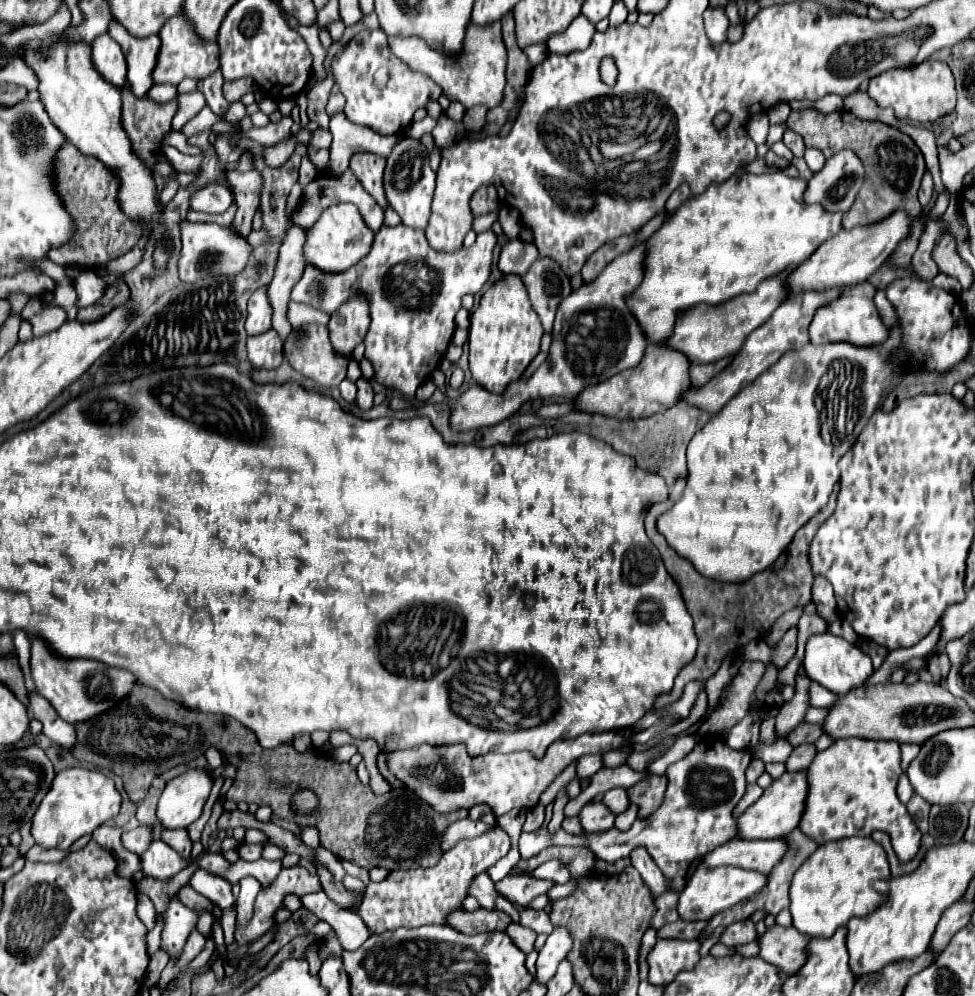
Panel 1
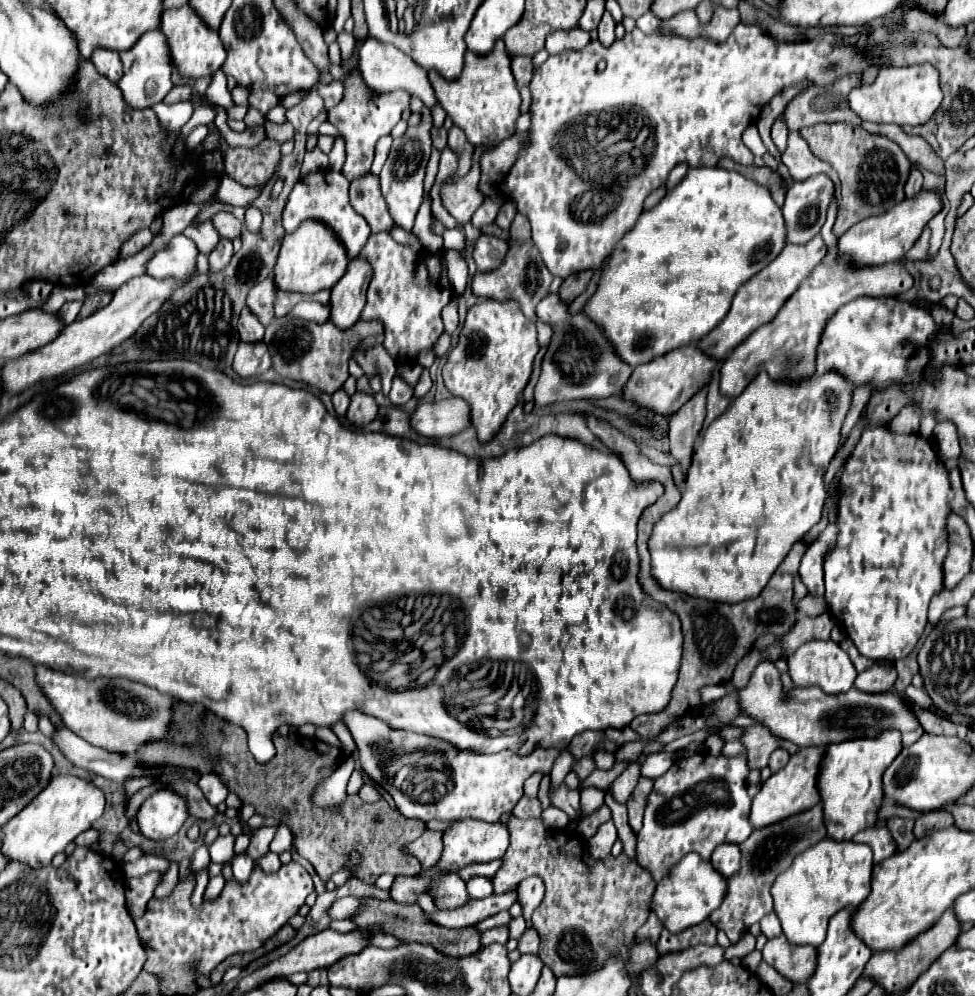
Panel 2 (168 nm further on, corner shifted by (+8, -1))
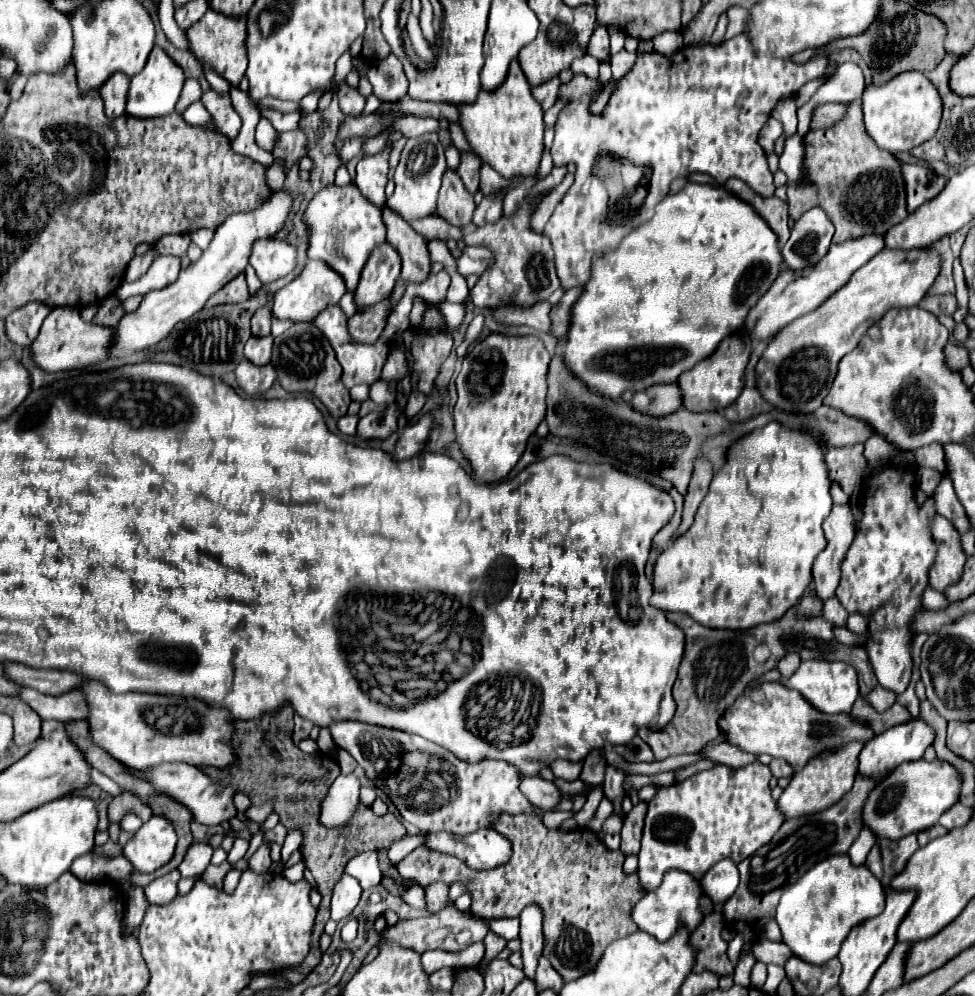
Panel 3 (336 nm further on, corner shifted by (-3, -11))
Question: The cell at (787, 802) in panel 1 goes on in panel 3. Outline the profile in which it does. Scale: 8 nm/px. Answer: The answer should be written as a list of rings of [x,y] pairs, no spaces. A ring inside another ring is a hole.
[[[848,744],[848,748],[828,750],[812,758],[804,768],[796,770],[790,784],[784,788],[782,796],[778,798],[778,810],[784,814],[784,818],[822,812],[824,808],[830,808],[832,804],[836,804],[836,800],[840,800],[844,794],[848,794],[852,790],[856,777],[856,764],[858,764],[860,750],[862,750],[862,744]]]

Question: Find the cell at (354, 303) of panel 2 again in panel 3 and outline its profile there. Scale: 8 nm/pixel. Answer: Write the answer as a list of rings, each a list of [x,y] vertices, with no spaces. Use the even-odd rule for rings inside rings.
[[[380,244],[362,268],[358,288],[354,292],[354,304],[358,312],[388,298],[400,276],[400,256],[390,244]]]

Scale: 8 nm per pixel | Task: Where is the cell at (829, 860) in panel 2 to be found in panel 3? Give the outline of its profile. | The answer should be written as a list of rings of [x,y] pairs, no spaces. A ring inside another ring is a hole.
[[[838,854],[816,864],[816,868],[810,868],[800,880],[796,880],[796,884],[784,890],[776,922],[782,930],[784,944],[792,954],[810,964],[824,964],[838,956],[840,944],[848,936],[850,928],[878,916],[884,910],[884,904],[884,886],[868,866],[854,866],[848,854]]]

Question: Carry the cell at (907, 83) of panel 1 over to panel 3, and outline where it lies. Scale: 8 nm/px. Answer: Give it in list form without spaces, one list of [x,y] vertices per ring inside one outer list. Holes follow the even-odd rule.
[[[902,72],[882,86],[868,86],[862,96],[864,124],[868,136],[884,150],[898,154],[934,138],[942,118],[942,98],[922,72]]]

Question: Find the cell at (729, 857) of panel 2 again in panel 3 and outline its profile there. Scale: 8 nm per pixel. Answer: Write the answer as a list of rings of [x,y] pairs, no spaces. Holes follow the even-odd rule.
[[[724,858],[714,868],[710,868],[700,882],[710,900],[714,904],[722,904],[738,888],[738,866],[730,858]]]

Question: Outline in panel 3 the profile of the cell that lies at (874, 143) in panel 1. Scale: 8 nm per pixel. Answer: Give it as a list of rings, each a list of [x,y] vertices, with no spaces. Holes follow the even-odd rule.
[[[860,100],[850,102],[844,120],[832,128],[810,130],[804,136],[804,148],[804,178],[812,180],[816,188],[788,188],[788,206],[794,220],[808,208],[822,206],[836,228],[834,242],[846,242],[866,234],[884,234],[908,216],[900,158],[888,150],[880,150],[876,142],[868,138]]]

